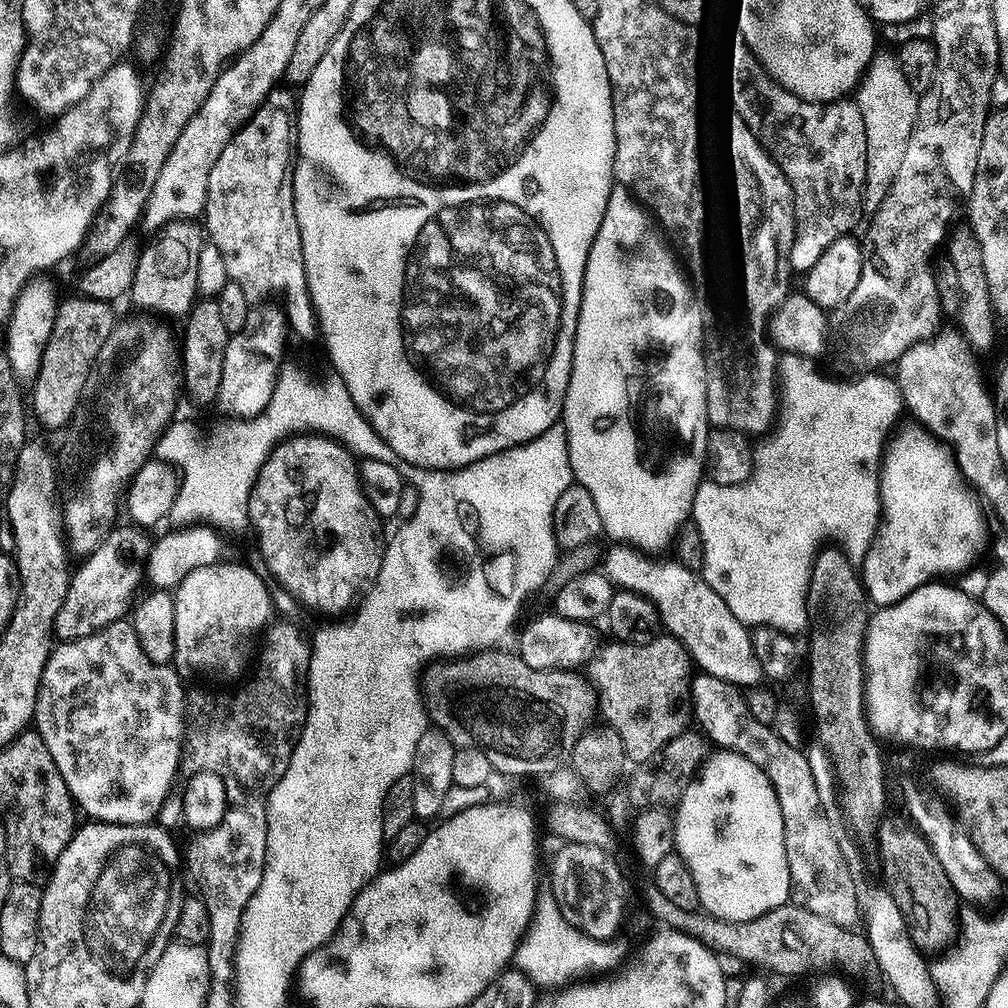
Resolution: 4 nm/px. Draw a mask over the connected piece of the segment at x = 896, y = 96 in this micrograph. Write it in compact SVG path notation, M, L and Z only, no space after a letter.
M878 54L864 73L862 107L868 117L868 126L874 137L874 172L881 185L888 186L904 171L904 160L912 144L922 111L922 100L916 97L917 89L905 71L903 63L892 56Z

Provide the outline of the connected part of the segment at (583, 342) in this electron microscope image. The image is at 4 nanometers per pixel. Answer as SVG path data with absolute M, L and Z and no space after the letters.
M613 183L606 202L606 210L602 214L602 222L598 226L598 234L594 238L594 242L590 246L590 254L586 258L584 289L580 299L580 313L576 323L576 341L572 355L572 373L564 399L562 423L566 430L570 466L575 483L590 490L590 498L594 498L594 502L598 506L603 535L605 537L608 535L612 542L638 548L649 554L660 554L663 553L660 551L668 543L670 545L673 543L674 537L680 529L689 523L694 494L698 490L700 481L706 476L710 421L706 410L706 390L708 389L705 352L706 321L677 257L670 251L669 245L662 239L661 233L657 231L654 224L654 229L652 229L651 223L653 224L653 221L640 201L627 188Z

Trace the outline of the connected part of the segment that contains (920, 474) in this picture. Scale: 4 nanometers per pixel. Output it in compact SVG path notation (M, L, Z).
M911 423L899 429L900 441L897 444L887 445L881 467L882 519L862 561L864 591L876 606L898 602L933 578L947 577L944 576L947 572L963 574L969 571L988 544L988 520L984 517L984 508L968 489L953 449L919 423Z

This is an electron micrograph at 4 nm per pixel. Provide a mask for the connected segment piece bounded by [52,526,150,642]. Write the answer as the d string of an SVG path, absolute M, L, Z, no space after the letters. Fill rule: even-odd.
M113 527L91 554L83 557L81 564L84 565L77 572L75 569L71 573L66 598L52 627L57 641L86 638L102 631L107 624L123 619L129 611L128 603L131 602L140 580L142 584L142 565L150 549L150 540L140 533L143 531L139 527L127 527Z

